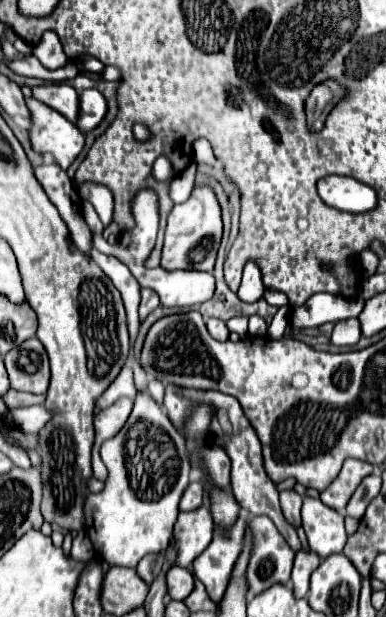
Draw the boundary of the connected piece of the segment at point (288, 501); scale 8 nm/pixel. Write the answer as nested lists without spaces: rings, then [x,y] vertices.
[[[282,490],[280,492],[280,506],[282,506],[282,512],[286,514],[286,520],[292,524],[292,526],[298,526],[300,524],[300,506],[302,506],[302,496],[296,492],[296,490]]]

